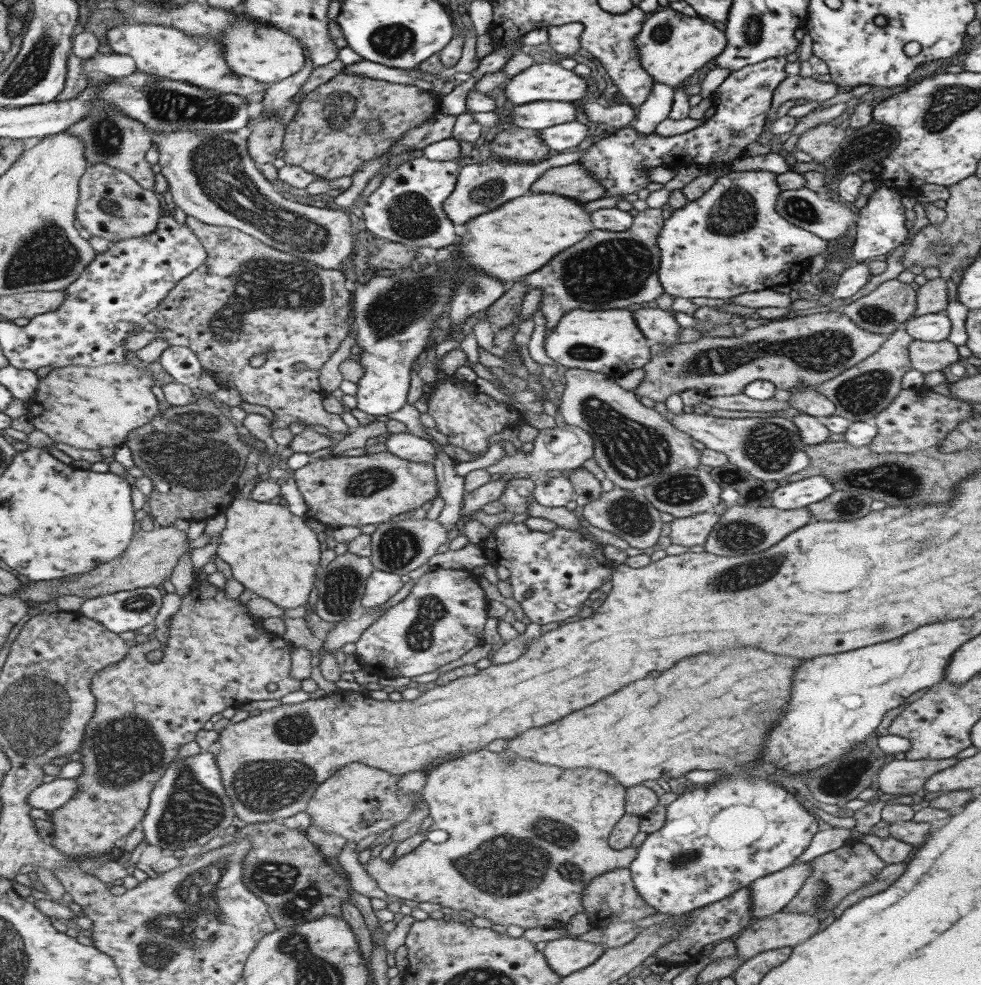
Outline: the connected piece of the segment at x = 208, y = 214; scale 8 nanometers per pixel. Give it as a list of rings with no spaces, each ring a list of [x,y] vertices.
[[[250,125],[220,137],[196,135],[195,132],[189,131],[174,131],[168,135],[165,132],[152,134],[153,145],[157,146],[160,152],[158,163],[162,167],[161,174],[166,178],[176,207],[187,217],[197,218],[209,225],[237,228],[272,248],[296,256],[300,261],[312,262],[323,270],[337,270],[348,262],[355,242],[350,230],[349,216],[342,210],[287,200],[283,194],[276,192],[267,176],[250,159],[247,150],[247,139],[251,134]]]

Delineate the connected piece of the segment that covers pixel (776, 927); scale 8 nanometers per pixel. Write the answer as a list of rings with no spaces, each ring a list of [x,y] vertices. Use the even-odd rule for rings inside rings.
[[[780,911],[762,917],[735,940],[736,955],[746,960],[767,950],[793,948],[818,932],[823,916]]]

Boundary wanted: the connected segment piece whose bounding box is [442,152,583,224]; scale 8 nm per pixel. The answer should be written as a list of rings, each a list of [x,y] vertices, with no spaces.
[[[583,152],[560,153],[545,162],[532,165],[516,165],[500,160],[482,162],[474,158],[469,161],[468,165],[461,168],[455,190],[442,204],[443,212],[448,219],[452,220],[453,224],[466,224],[468,220],[480,217],[482,214],[491,212],[514,198],[526,195],[530,192],[532,184],[544,172],[555,167],[578,163],[582,158]]]

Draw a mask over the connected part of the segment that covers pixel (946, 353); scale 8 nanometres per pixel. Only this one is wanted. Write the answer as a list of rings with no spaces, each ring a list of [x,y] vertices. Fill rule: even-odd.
[[[949,339],[940,342],[913,340],[908,344],[908,351],[910,351],[912,368],[924,374],[936,370],[942,371],[953,362],[960,361],[961,358],[958,347]]]

